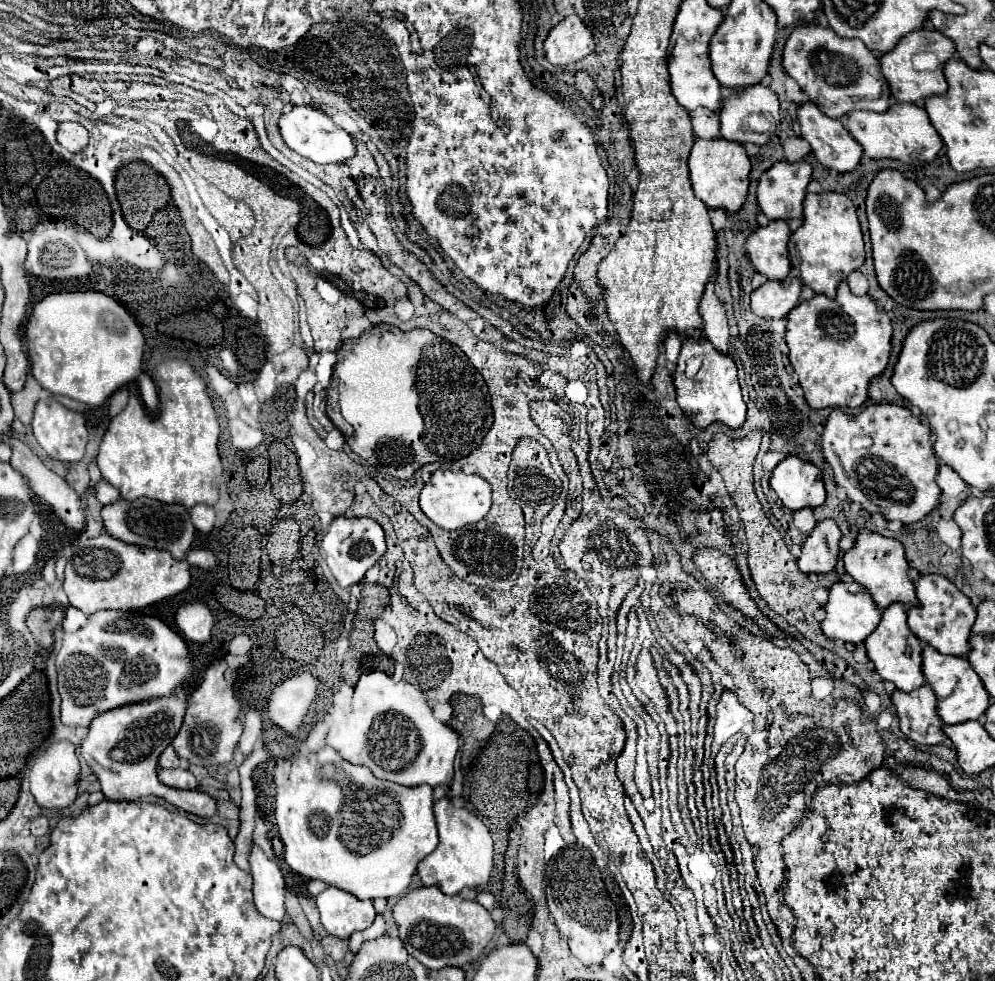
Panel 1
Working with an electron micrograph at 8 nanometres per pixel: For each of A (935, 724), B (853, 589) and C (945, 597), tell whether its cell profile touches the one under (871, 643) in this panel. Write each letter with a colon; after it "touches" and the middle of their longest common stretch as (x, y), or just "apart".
A: touches (911, 690)
B: touches (875, 628)
C: touches (911, 630)

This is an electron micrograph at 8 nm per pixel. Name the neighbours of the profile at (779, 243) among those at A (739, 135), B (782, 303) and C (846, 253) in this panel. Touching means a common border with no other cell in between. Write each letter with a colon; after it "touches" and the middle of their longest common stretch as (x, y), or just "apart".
A: apart
B: touches (778, 279)
C: touches (790, 260)

